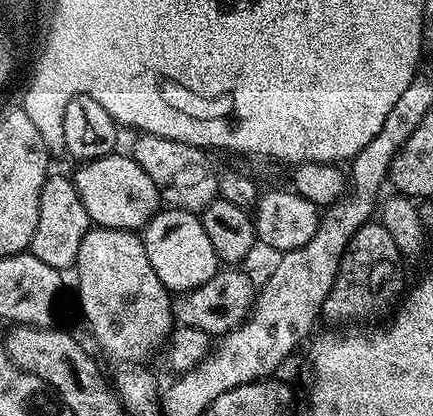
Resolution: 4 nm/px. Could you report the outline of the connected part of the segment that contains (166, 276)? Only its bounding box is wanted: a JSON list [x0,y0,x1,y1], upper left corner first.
[143,206,219,293]

